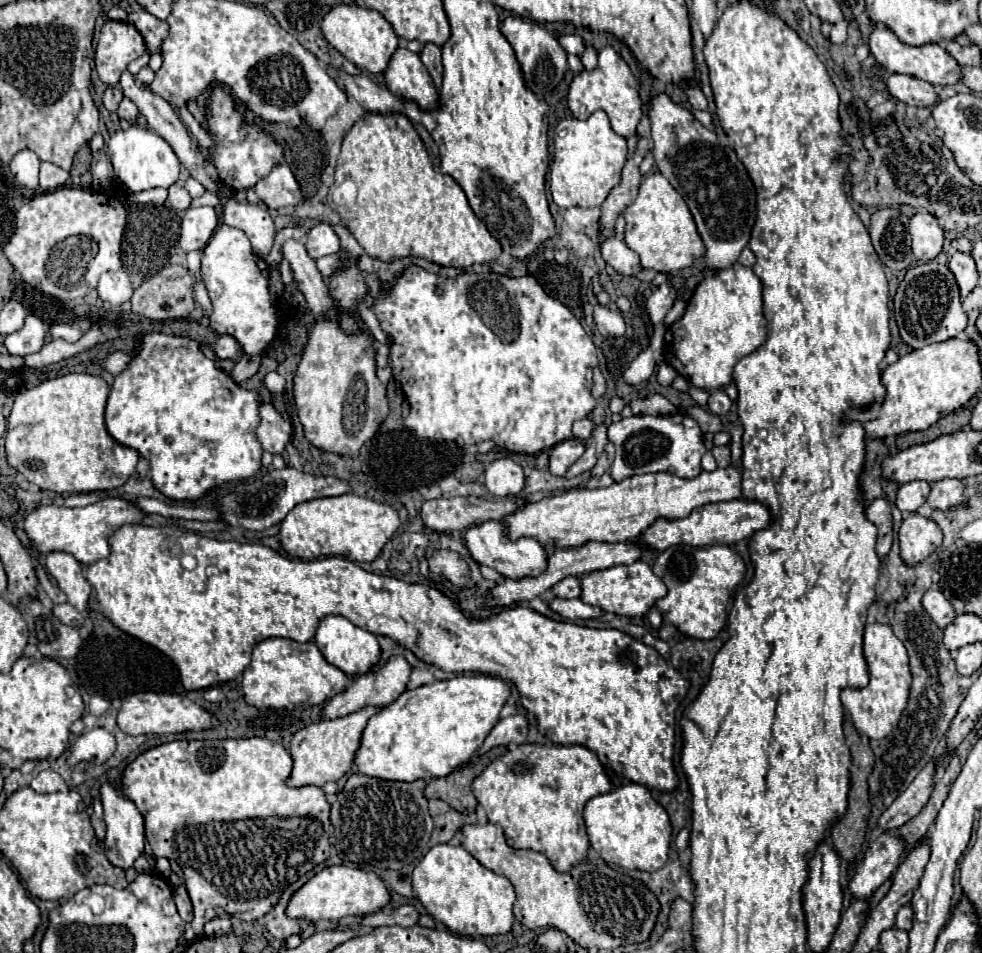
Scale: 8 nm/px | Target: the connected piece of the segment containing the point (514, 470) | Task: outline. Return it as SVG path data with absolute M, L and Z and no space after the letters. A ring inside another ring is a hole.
M496 459L486 467L486 487L494 497L518 495L524 489L524 473L512 459Z

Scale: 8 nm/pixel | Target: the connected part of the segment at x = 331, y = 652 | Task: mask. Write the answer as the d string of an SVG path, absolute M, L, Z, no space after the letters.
M326 615L318 623L318 629L316 629L316 635L314 635L314 643L320 649L320 653L324 655L324 659L330 665L334 665L340 671L344 671L346 675L366 673L380 659L380 645L376 641L376 635L366 631L366 629L360 629L360 627L352 625L346 617L340 617L340 615Z

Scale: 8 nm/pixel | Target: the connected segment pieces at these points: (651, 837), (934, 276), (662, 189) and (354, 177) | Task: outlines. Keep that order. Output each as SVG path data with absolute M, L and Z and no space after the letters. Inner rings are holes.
M629 783L590 799L584 807L584 823L592 849L606 861L626 869L656 871L668 859L672 827L666 811L654 801L644 785Z
M938 261L908 269L894 297L894 317L902 341L912 349L958 337L958 333L962 333L966 327L966 313L962 311L960 293L950 269Z
M658 171L648 173L642 179L638 197L634 203L626 207L624 217L626 217L624 243L634 253L638 253L640 265L646 269L656 269L660 273L674 273L692 267L704 255L704 243L696 231L686 201Z
M370 113L370 115L366 115L366 117L362 117L362 119L360 119L360 121L358 121L358 123L354 123L354 127L352 127L352 129L350 129L350 131L348 131L348 133L346 133L346 137L344 137L344 141L342 141L342 151L340 151L340 157L338 157L338 165L336 165L336 175L334 175L334 177L336 177L336 181L334 181L334 185L332 185L332 187L330 187L330 193L328 193L328 201L330 201L330 207L332 207L332 209L334 209L334 211L338 211L338 215L340 215L340 217L342 217L342 223L344 223L344 225L346 225L346 227L348 227L348 229L350 229L350 231L352 231L352 233L354 233L354 237L356 237L356 239L358 239L358 243L360 243L360 245L362 245L362 247L364 247L364 251L366 251L366 253L368 253L368 255L370 255L370 257L372 257L372 259L380 259L380 261L386 261L386 263L388 263L388 261L390 261L390 259L396 259L396 257L422 257L422 259L426 259L426 261L430 261L430 263L436 263L436 265L442 265L442 267L458 267L458 269L462 269L462 267L470 267L470 265L484 265L484 263L492 263L492 261L494 261L494 259L498 259L498 257L500 257L500 255L502 255L502 245L500 245L500 243L498 243L498 241L496 241L496 239L494 239L494 237L492 237L492 235L490 235L490 231L488 231L488 229L486 229L486 225L484 225L484 223L482 223L482 221L480 221L480 219L478 219L478 217L476 217L476 215L474 215L474 211L472 211L472 209L470 209L470 205L468 205L468 199L466 199L466 195L464 195L464 191L462 191L462 187L460 187L460 185L458 185L458 183L456 183L456 181L454 181L454 179L452 179L452 177L450 177L450 175L444 175L444 173L436 173L436 171L434 171L434 167L432 167L432 163L430 163L430 157L428 157L428 153L426 153L426 149L424 149L424 143L422 143L422 139L420 139L420 137L418 137L418 133L416 133L416 129L414 129L414 127L412 127L412 123L410 123L410 121L408 121L408 119L406 119L406 117L402 117L402 115L380 115L380 113ZM348 187L350 187L350 189L356 189L356 191L354 191L354 195L350 195L350 197L348 197L348 199L346 199L346 197L342 197L342 189L348 189Z

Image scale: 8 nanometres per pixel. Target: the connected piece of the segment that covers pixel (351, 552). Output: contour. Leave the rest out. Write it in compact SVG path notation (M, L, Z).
M354 493L324 497L296 505L292 513L280 525L280 541L288 555L300 559L322 559L322 557L348 557L350 561L374 561L382 547L392 539L400 527L398 513L384 503L358 497Z

